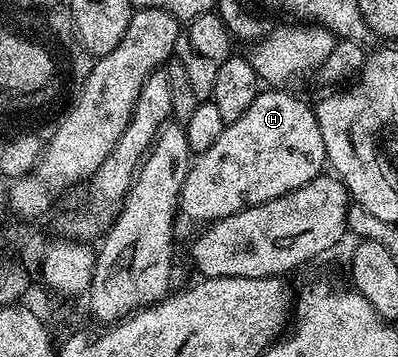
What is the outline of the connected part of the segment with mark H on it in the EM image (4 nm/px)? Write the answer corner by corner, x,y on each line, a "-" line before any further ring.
290,90
259,91
252,106
248,106
240,118
229,121
220,138
216,138
206,152
197,153
188,170
188,178
184,178
181,215
205,222
223,220
243,212
245,208
272,202
272,198
280,198
312,182
312,178
323,175
327,164
324,134
320,134
320,122
316,122
313,107
309,103
306,105
300,97
293,96

